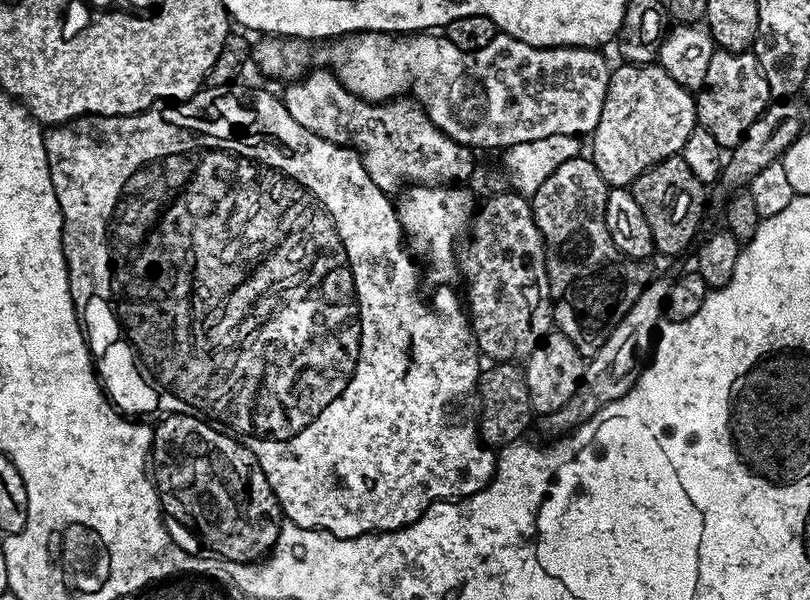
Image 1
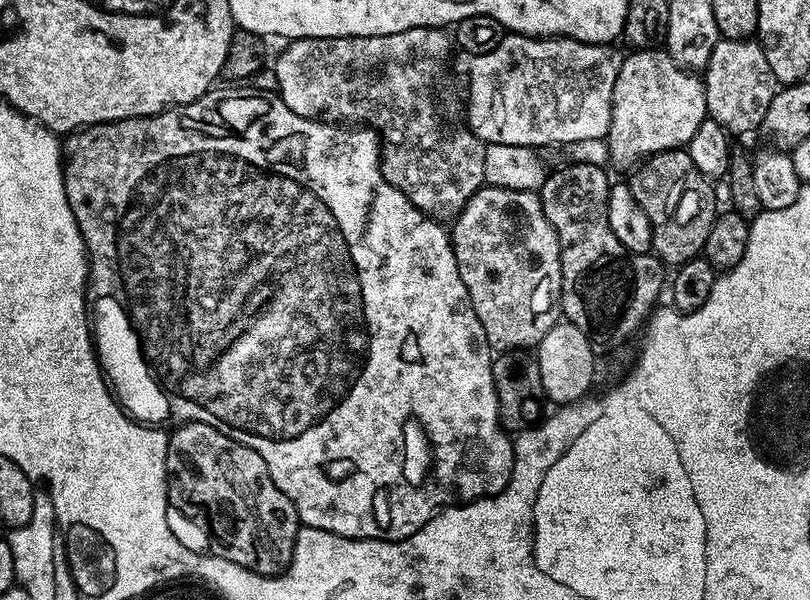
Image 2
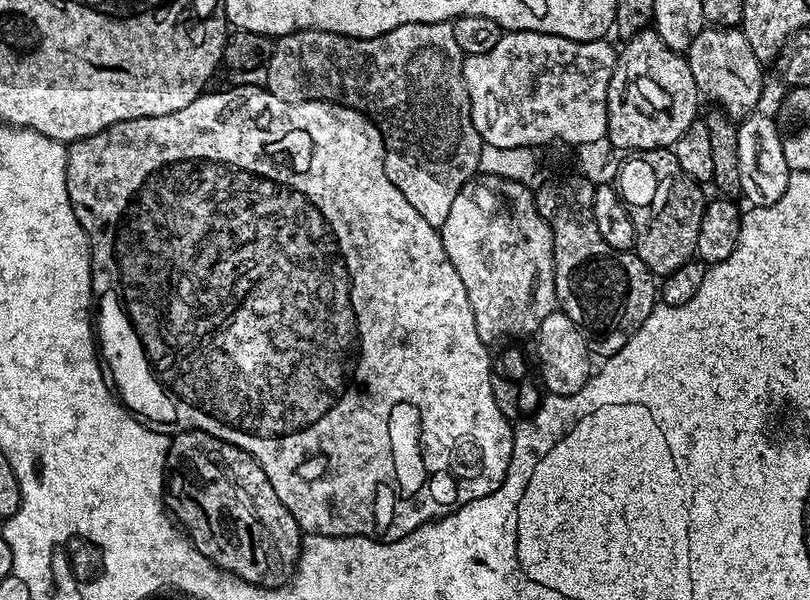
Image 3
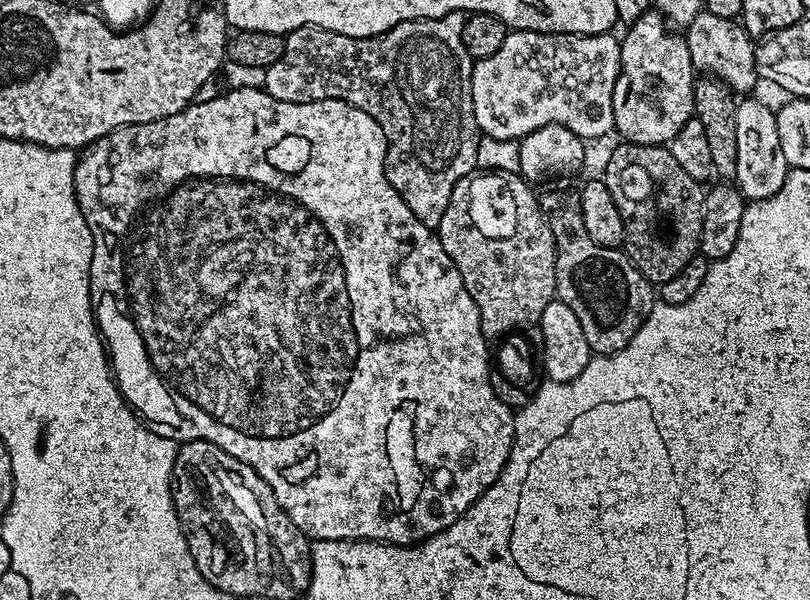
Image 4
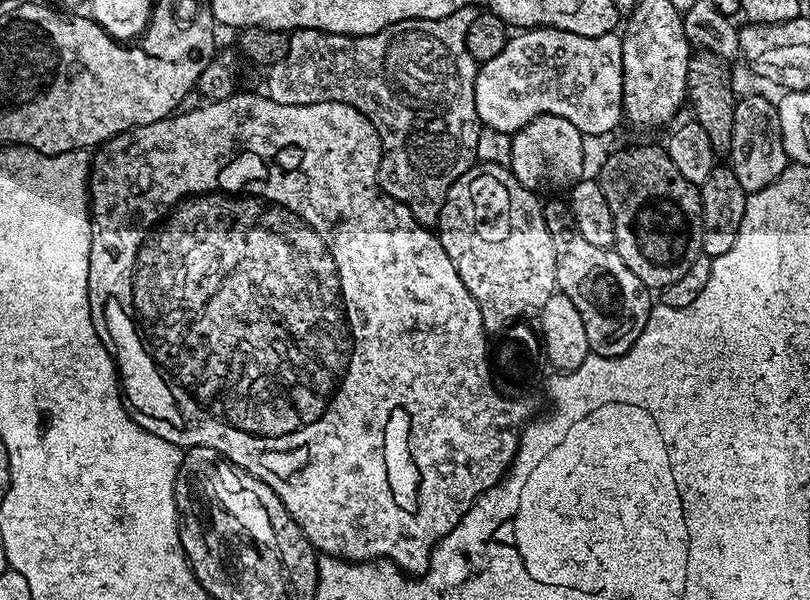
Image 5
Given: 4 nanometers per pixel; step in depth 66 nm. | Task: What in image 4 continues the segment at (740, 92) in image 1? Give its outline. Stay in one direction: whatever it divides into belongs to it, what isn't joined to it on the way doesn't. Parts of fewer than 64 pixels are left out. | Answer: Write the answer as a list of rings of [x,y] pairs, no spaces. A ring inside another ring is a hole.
[[[702,10],[696,15],[694,22],[688,24],[686,39],[693,69],[718,77],[722,82],[726,82],[736,94],[751,93],[748,91],[758,84],[756,44],[739,19],[718,18],[718,14],[710,14]]]

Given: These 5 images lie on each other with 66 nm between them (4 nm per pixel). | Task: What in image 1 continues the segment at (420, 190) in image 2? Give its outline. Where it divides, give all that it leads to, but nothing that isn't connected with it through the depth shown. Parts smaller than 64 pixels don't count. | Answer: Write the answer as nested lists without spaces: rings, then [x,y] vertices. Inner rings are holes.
[[[312,72],[293,79],[292,84],[285,92],[282,99],[290,118],[298,122],[298,126],[306,126],[310,134],[318,134],[318,138],[326,138],[335,144],[342,144],[354,148],[360,155],[366,174],[383,192],[391,193],[392,188],[401,186],[415,186],[418,184],[430,184],[433,186],[460,186],[472,176],[476,168],[476,160],[473,149],[464,144],[459,144],[450,139],[430,118],[424,113],[423,107],[415,99],[397,98],[387,102],[373,102],[363,100],[356,96],[337,78],[335,72]]]

